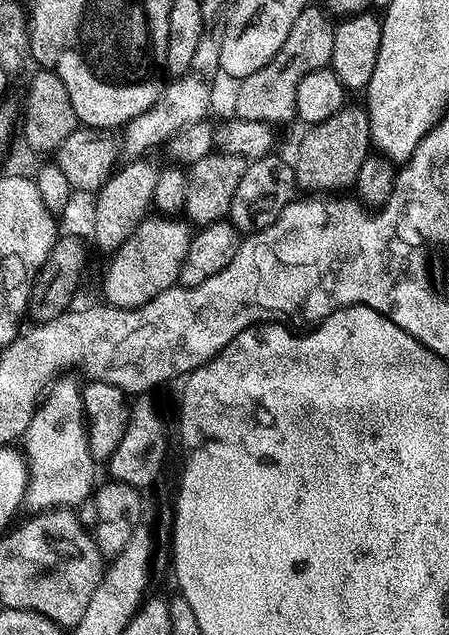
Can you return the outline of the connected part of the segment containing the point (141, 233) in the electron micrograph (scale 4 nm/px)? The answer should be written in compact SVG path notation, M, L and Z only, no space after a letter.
M162 215L144 219L133 235L129 235L129 239L110 254L111 266L103 281L106 304L116 305L118 309L136 309L161 295L161 291L172 288L179 280L181 263L185 259L185 251L189 251L192 236L192 226L186 220L168 219Z

